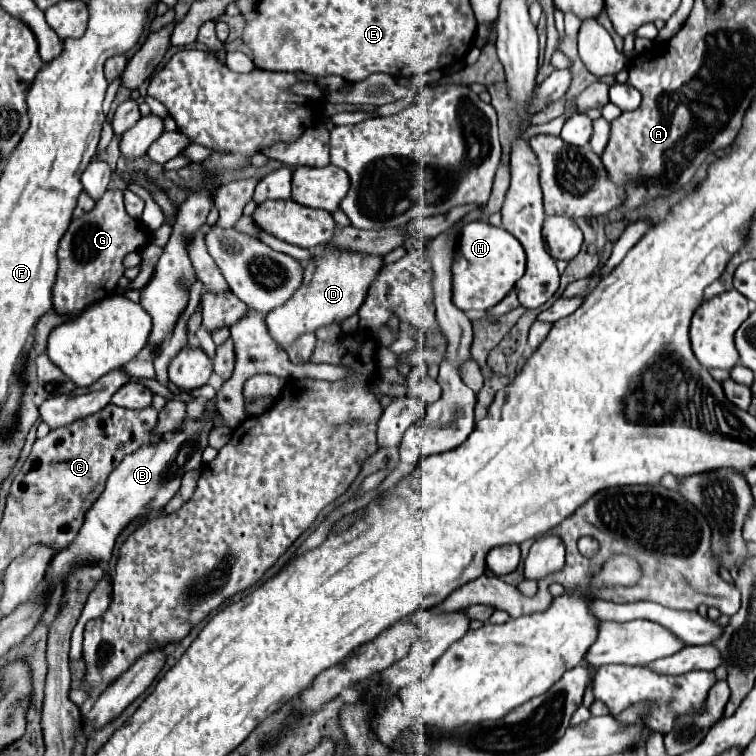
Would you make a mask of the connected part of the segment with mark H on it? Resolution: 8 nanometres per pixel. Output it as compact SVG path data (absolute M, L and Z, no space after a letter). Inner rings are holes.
M472 221L462 227L458 253L452 265L454 277L454 305L462 311L478 309L486 311L500 303L514 283L524 275L526 255L520 241L502 227L494 227L486 221Z

